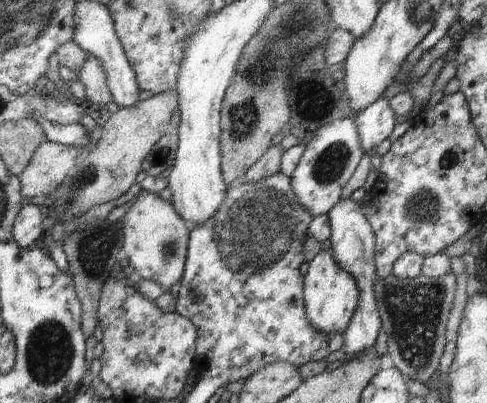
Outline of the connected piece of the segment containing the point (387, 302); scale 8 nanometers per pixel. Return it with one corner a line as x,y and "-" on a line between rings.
450,269
447,275
440,278
428,278
421,274
413,279
399,279
391,274
386,278
379,278
374,285
376,304
382,319
382,328
387,333
387,349
393,365
411,382
427,381
439,369
439,358
445,347
445,326
451,309
453,308
456,276

